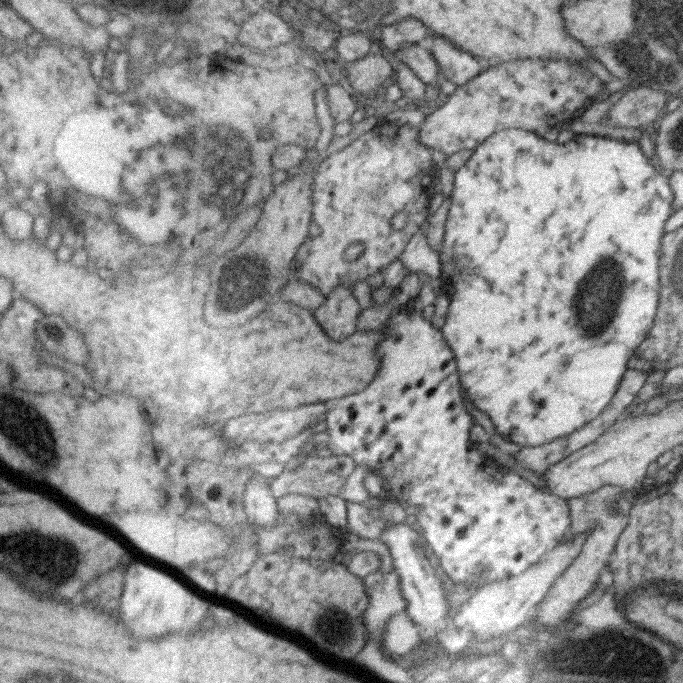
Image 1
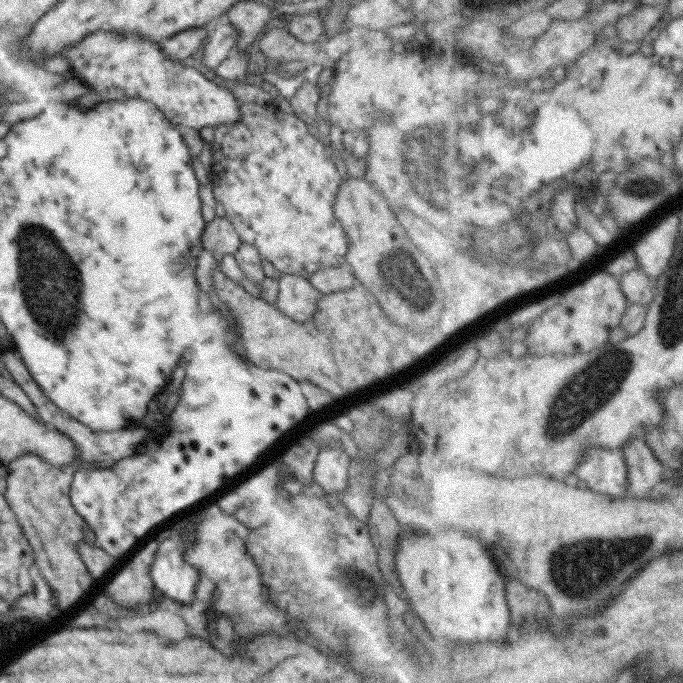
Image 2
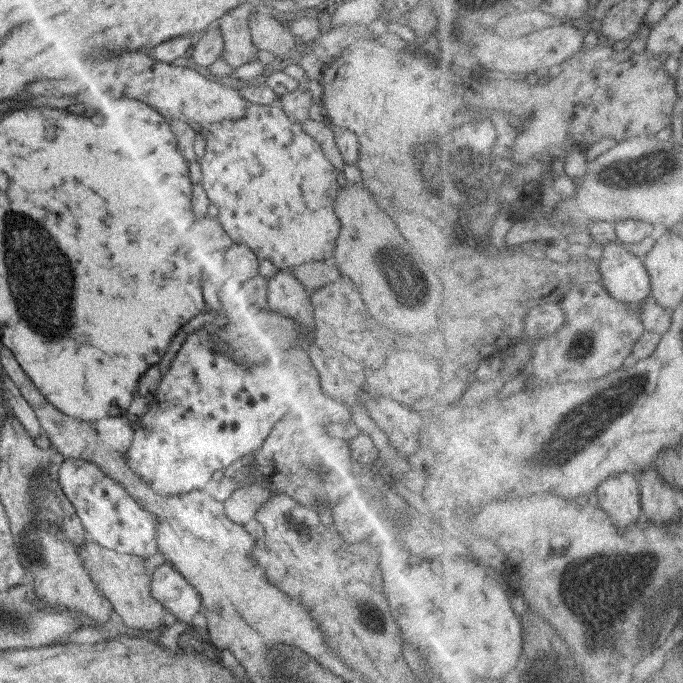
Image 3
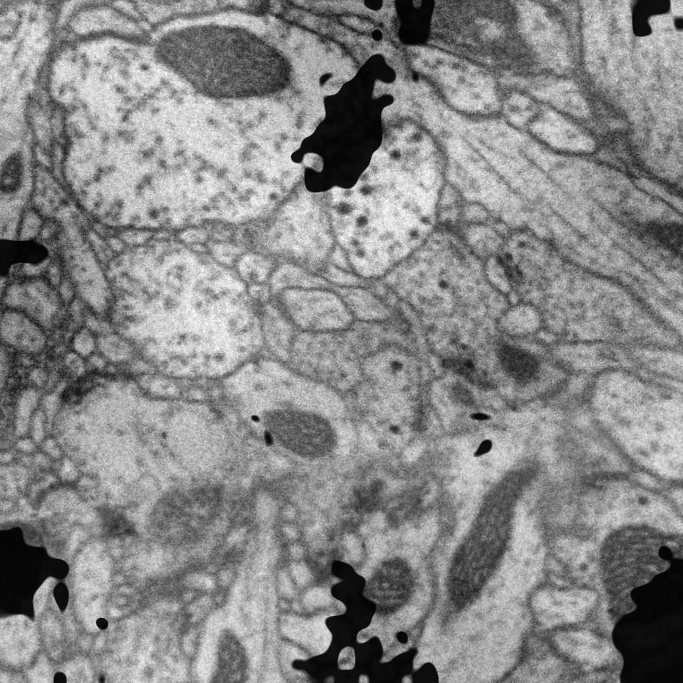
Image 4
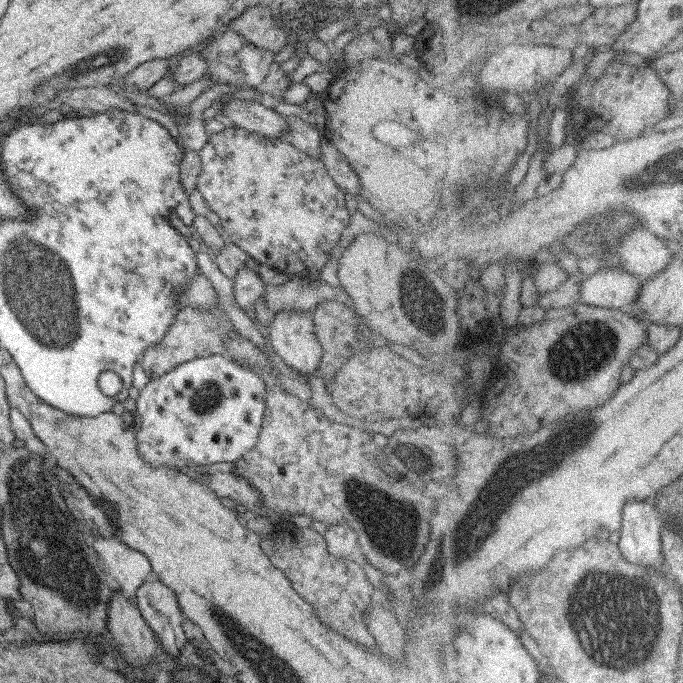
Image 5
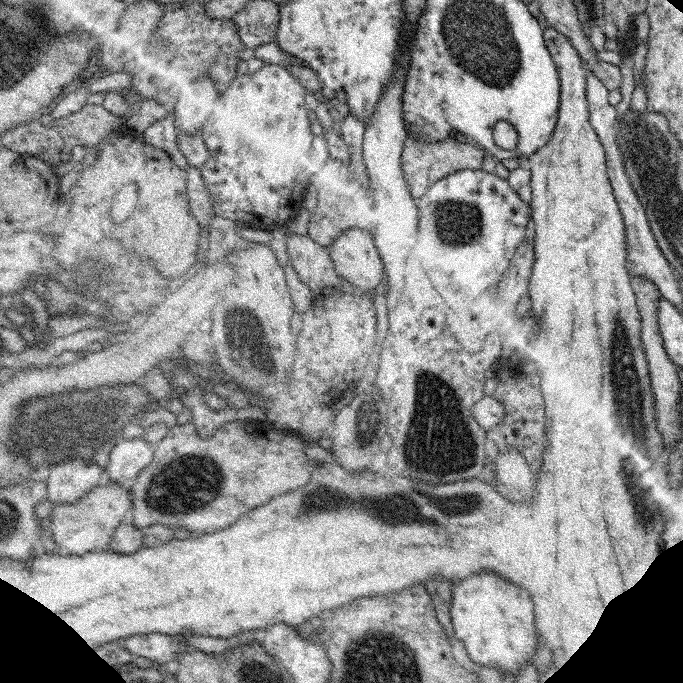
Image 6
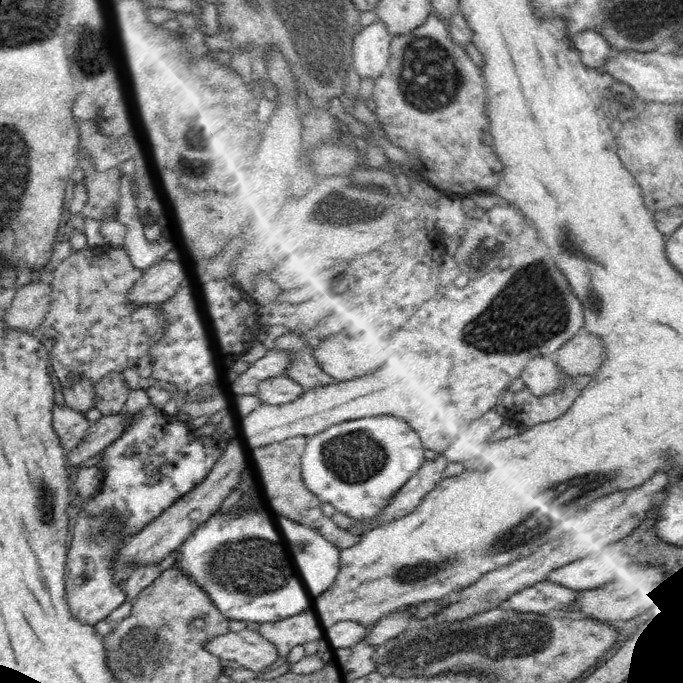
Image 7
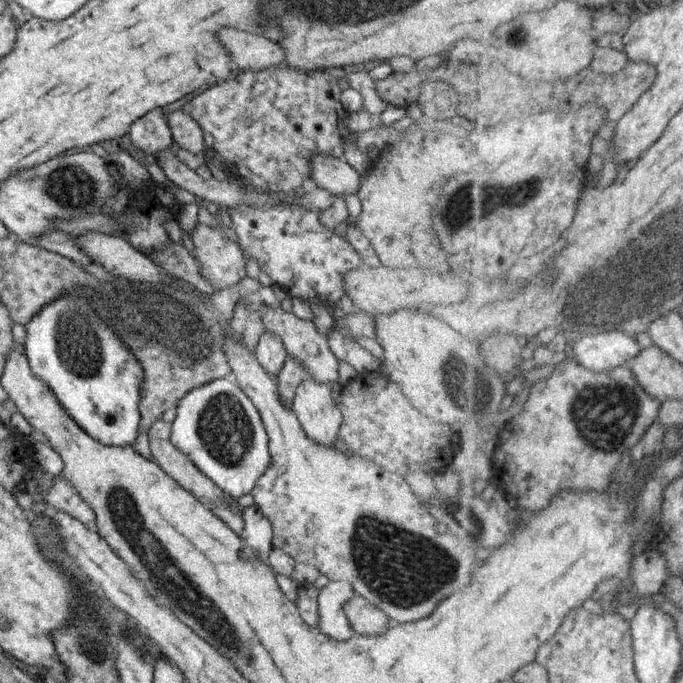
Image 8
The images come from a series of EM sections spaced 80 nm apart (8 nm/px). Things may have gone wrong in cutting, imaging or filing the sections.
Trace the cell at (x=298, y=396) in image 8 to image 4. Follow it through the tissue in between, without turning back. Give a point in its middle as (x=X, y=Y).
(x=310, y=310)

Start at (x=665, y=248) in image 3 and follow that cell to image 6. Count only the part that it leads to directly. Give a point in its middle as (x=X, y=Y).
(x=78, y=529)

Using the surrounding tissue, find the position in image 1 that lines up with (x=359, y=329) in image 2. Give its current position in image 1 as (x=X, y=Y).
(x=283, y=346)

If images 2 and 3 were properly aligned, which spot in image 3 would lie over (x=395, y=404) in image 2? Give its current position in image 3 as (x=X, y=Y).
(x=412, y=428)

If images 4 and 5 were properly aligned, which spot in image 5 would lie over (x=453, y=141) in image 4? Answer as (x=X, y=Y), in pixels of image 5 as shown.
(x=155, y=493)

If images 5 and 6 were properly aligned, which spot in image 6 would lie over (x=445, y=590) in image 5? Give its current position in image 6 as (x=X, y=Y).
(x=453, y=523)

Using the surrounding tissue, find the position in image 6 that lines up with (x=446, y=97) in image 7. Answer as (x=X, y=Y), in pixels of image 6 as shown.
(x=217, y=491)

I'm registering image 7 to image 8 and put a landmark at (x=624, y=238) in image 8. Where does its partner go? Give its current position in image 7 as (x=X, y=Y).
(x=270, y=10)

